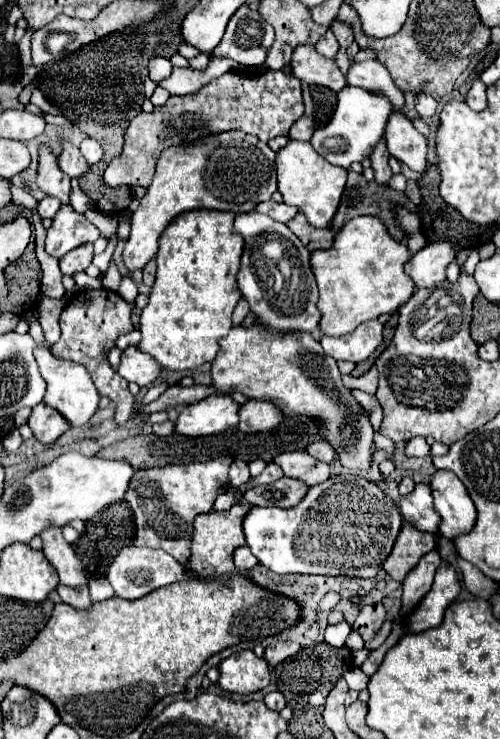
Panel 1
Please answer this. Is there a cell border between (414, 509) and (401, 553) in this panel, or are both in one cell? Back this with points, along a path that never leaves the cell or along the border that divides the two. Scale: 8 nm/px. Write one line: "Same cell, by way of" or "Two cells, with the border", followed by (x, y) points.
Two cells, with the border (403, 521), (409, 522), (410, 524), (412, 524), (414, 528), (416, 528), (416, 530), (420, 530), (420, 532), (430, 532), (430, 534), (435, 535)

